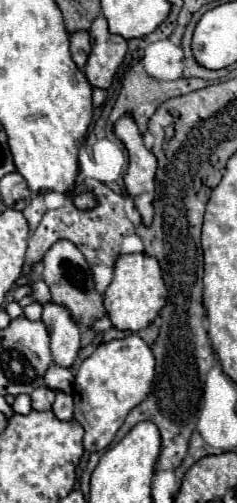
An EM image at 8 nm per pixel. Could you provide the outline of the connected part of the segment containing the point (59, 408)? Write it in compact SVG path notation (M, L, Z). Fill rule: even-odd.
M59 391L57 399L53 403L53 413L61 421L71 421L73 419L73 397Z

